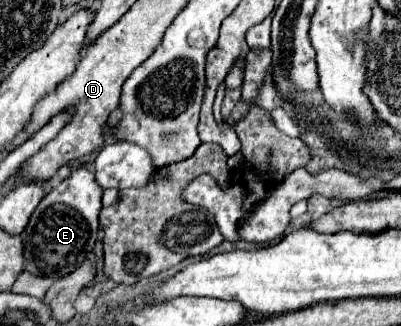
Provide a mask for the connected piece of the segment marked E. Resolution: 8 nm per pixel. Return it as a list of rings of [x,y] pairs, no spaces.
[[[78,166],[68,178],[52,188],[36,212],[30,216],[28,228],[22,232],[24,240],[24,270],[36,276],[66,276],[74,272],[92,252],[98,234],[98,214],[102,208],[102,188],[96,184],[94,172],[88,166]]]

